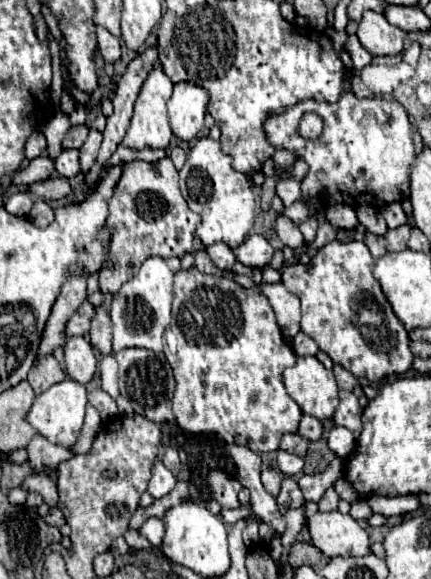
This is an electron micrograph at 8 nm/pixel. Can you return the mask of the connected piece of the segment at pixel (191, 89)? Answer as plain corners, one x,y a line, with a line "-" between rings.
176,84
168,104
172,132
180,140
194,140
204,126
208,92
194,84

